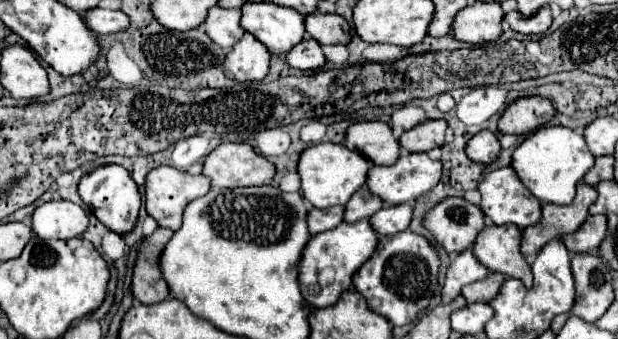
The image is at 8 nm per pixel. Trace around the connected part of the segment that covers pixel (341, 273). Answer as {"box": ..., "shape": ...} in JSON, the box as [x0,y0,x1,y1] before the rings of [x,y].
{"box":[298,219,378,307],"shape":[[[366,219],[358,223],[340,223],[336,229],[310,237],[298,265],[298,283],[304,301],[310,301],[312,307],[334,305],[340,293],[350,287],[358,267],[374,253],[376,245],[378,235],[370,229],[370,223]]]}

